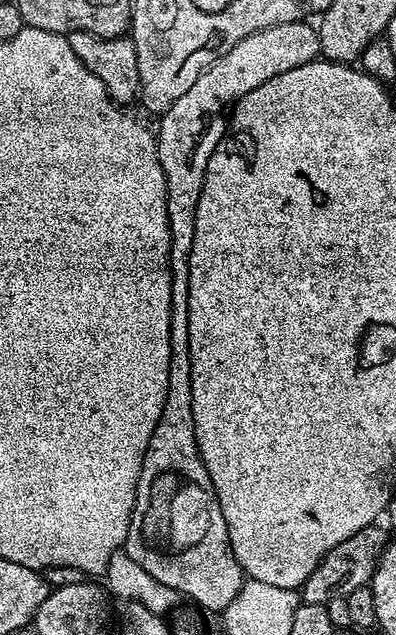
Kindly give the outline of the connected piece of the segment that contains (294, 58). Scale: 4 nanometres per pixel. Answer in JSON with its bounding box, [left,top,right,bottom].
[124,19,321,613]

